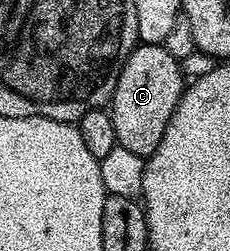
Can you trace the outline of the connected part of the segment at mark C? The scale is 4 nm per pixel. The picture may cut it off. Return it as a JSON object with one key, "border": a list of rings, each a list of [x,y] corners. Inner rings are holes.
{"border":[[[140,42],[134,47],[121,69],[109,104],[116,144],[142,157],[157,149],[165,125],[169,125],[169,117],[173,117],[173,109],[177,109],[177,101],[183,95],[185,76],[180,60],[166,49],[158,43]]]}

